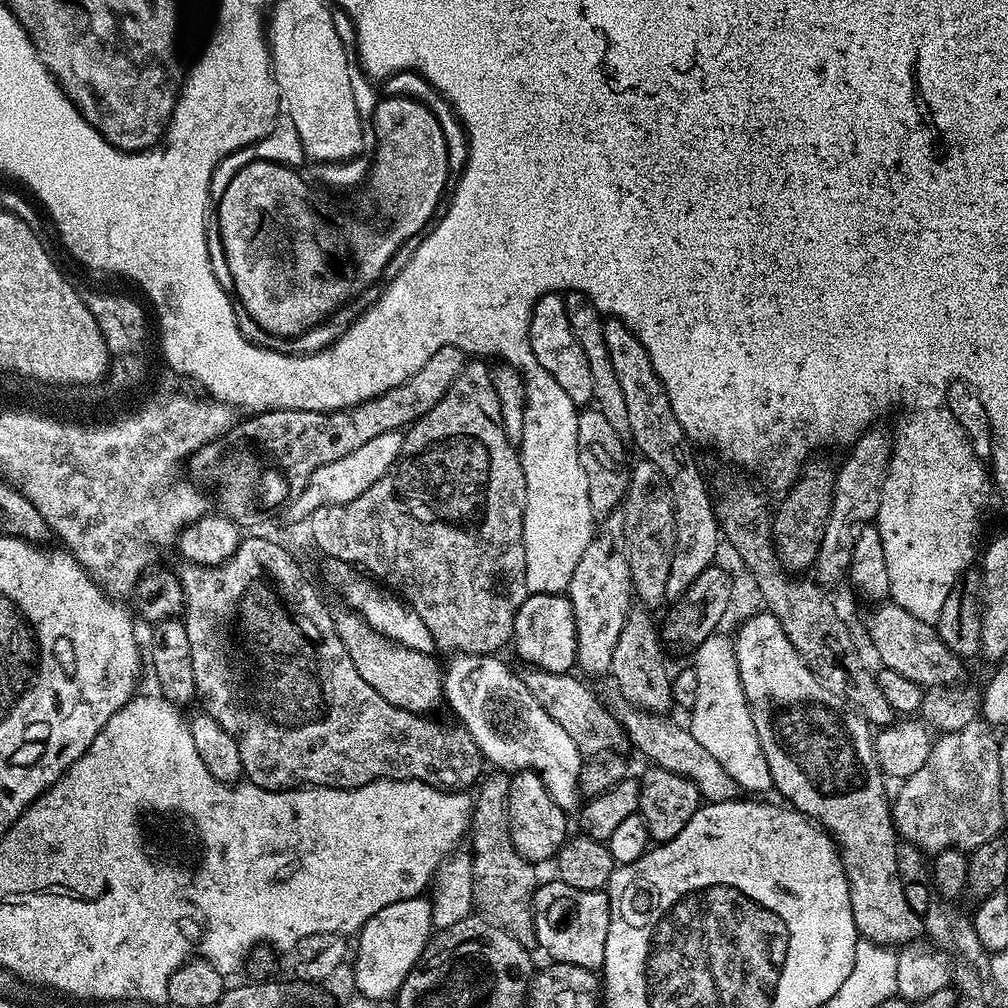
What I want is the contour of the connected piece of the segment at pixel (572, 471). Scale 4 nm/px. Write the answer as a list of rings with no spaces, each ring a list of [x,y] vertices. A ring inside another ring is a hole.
[[[530,344],[517,368],[503,362],[497,365],[491,373],[500,418],[506,438],[513,446],[518,445],[526,478],[526,586],[529,593],[564,594],[578,562],[582,562],[582,550],[590,546],[594,535],[594,513],[586,490],[586,474],[578,458],[580,412],[558,382],[538,364]]]

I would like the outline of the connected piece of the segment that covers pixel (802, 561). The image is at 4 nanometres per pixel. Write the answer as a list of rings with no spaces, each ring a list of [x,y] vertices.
[[[820,458],[811,459],[804,465],[795,483],[785,491],[783,495],[785,498],[778,510],[775,509],[773,513],[772,540],[775,542],[775,552],[785,570],[793,574],[807,573],[807,568],[809,571],[813,567],[819,552],[819,544],[825,530],[825,524],[827,524],[829,512],[831,512],[835,469],[830,468],[828,463],[816,459]]]

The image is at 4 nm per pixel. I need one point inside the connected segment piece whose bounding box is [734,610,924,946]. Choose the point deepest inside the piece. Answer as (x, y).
(821, 752)

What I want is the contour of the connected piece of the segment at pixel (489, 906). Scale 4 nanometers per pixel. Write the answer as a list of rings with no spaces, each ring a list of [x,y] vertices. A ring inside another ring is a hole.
[[[496,770],[491,774],[493,776],[485,775],[483,777],[482,783],[475,789],[472,801],[470,825],[472,903],[475,911],[485,920],[506,930],[519,944],[532,946],[536,944],[532,896],[538,887],[537,865],[531,860],[522,858],[522,854],[518,854],[518,850],[510,838],[510,826],[508,825],[509,773]]]

